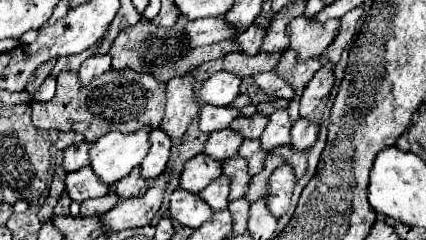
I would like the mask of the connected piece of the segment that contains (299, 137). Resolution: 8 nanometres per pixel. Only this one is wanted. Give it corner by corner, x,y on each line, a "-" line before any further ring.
299,118
293,128
291,128
291,148
293,152
303,152
307,148
311,148
317,140
317,124
305,120
305,118

